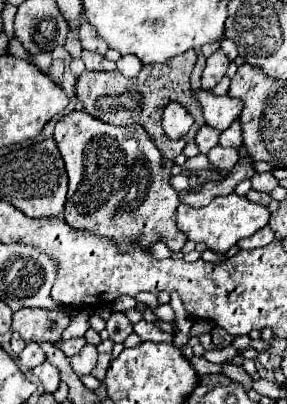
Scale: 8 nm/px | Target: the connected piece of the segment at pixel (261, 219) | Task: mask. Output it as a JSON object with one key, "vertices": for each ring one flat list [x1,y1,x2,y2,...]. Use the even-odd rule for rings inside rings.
{"vertices":[[235,192,227,196,219,196,209,206,203,206,203,208,189,208,185,204,181,204,181,208,183,212,177,212,179,228,187,234,191,242,203,242,209,250,217,254,225,254,241,238,249,238,259,228,263,228,271,218,271,212,267,210,267,206,249,202,245,196,237,196]]}

